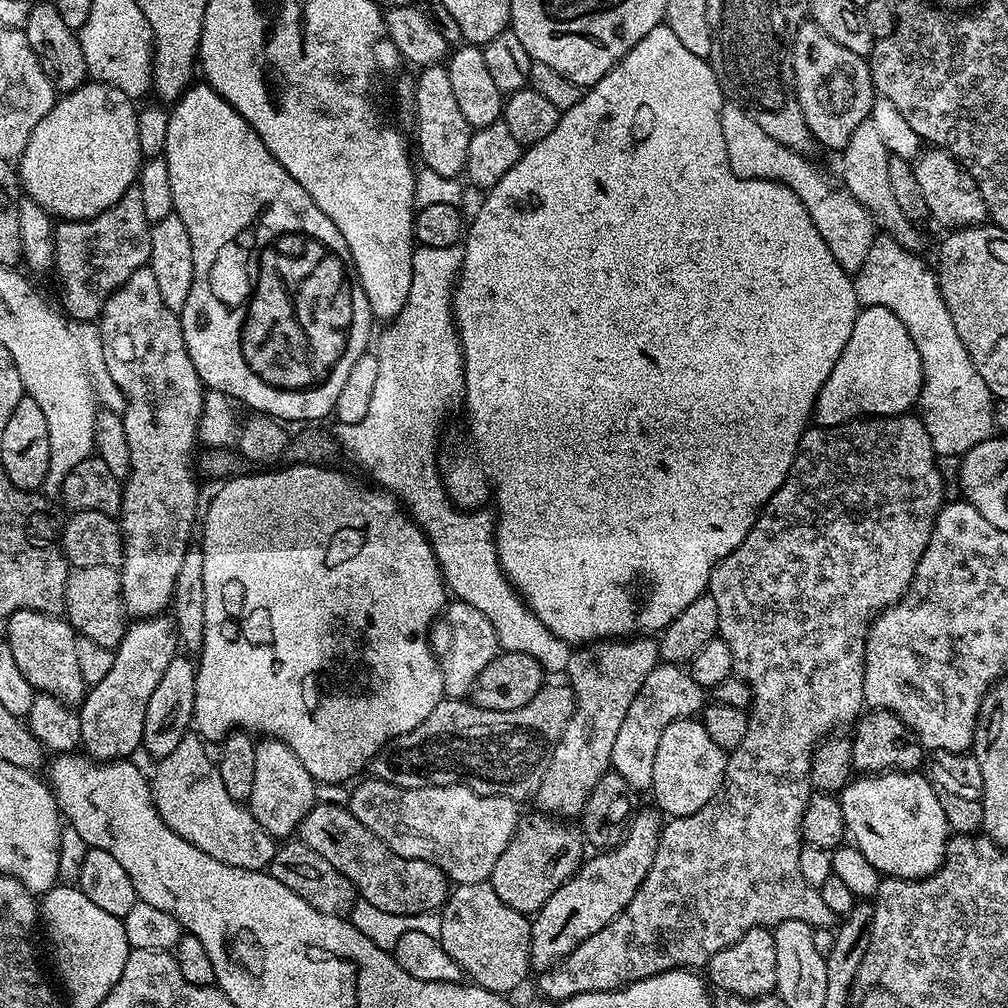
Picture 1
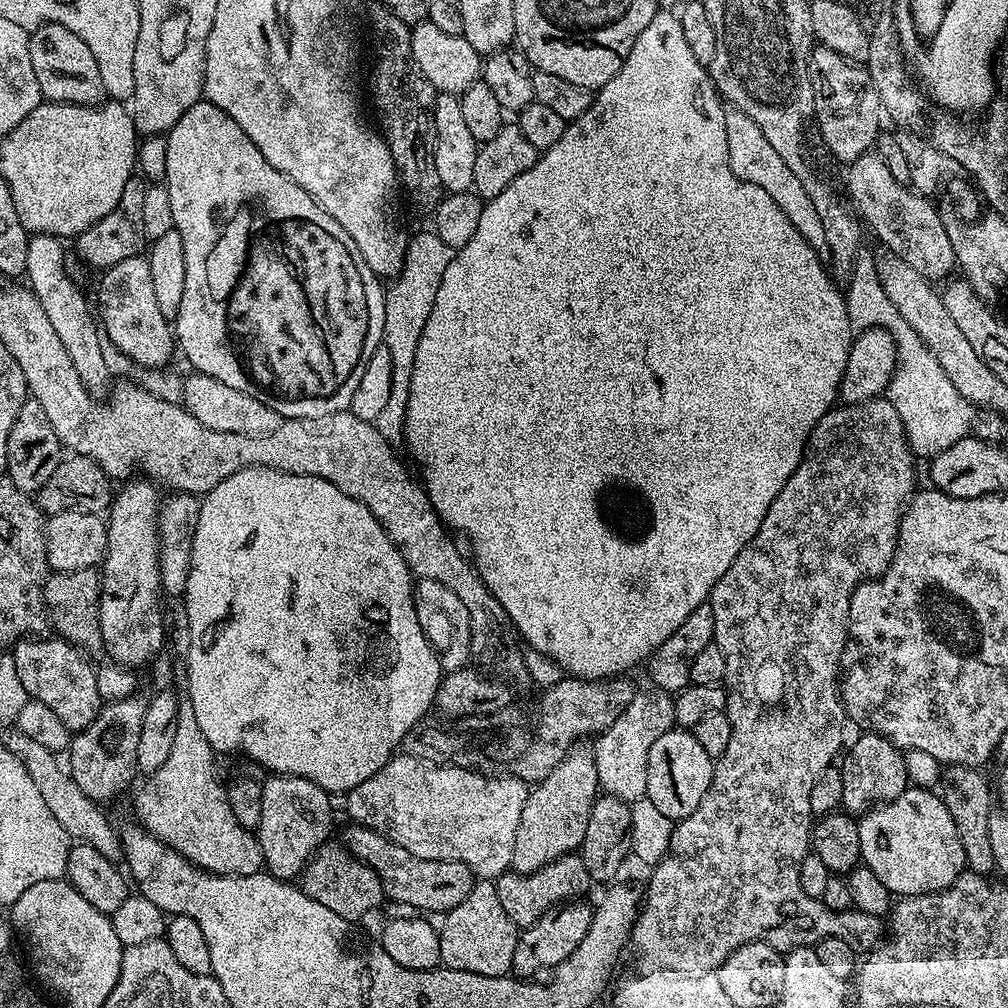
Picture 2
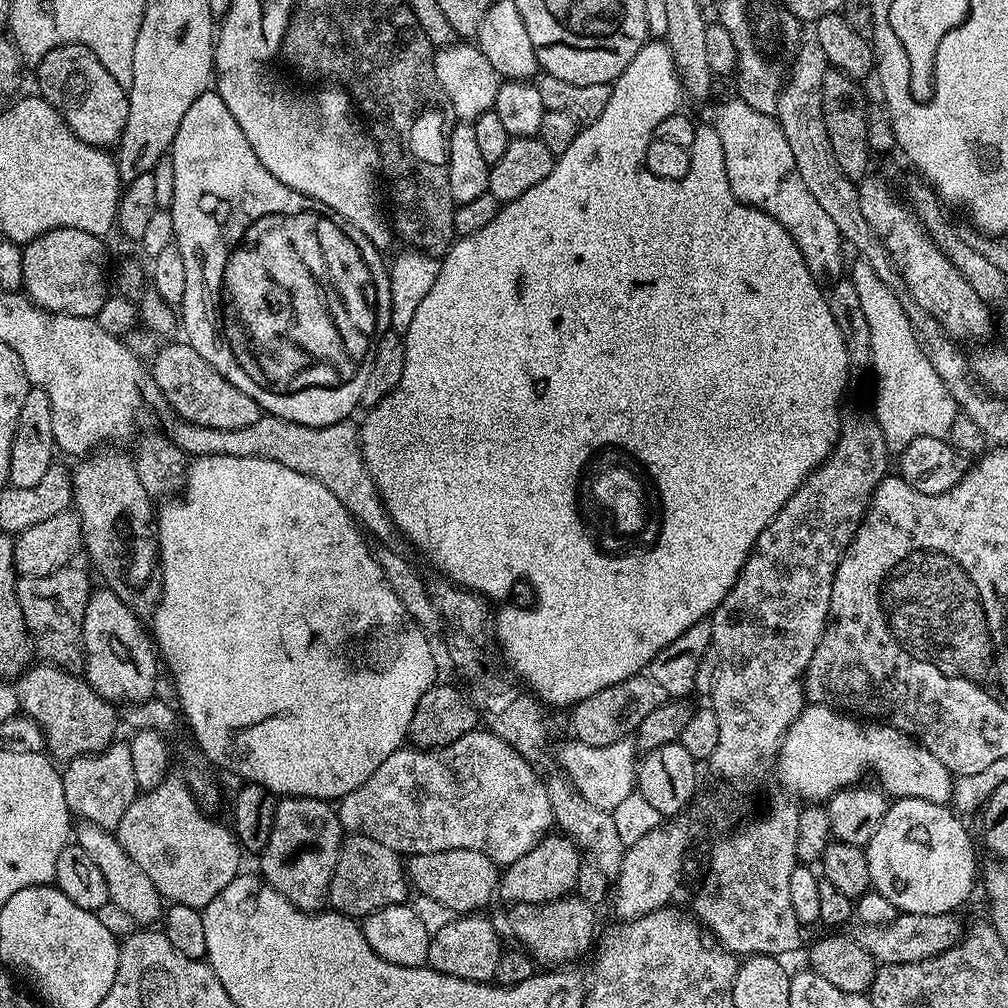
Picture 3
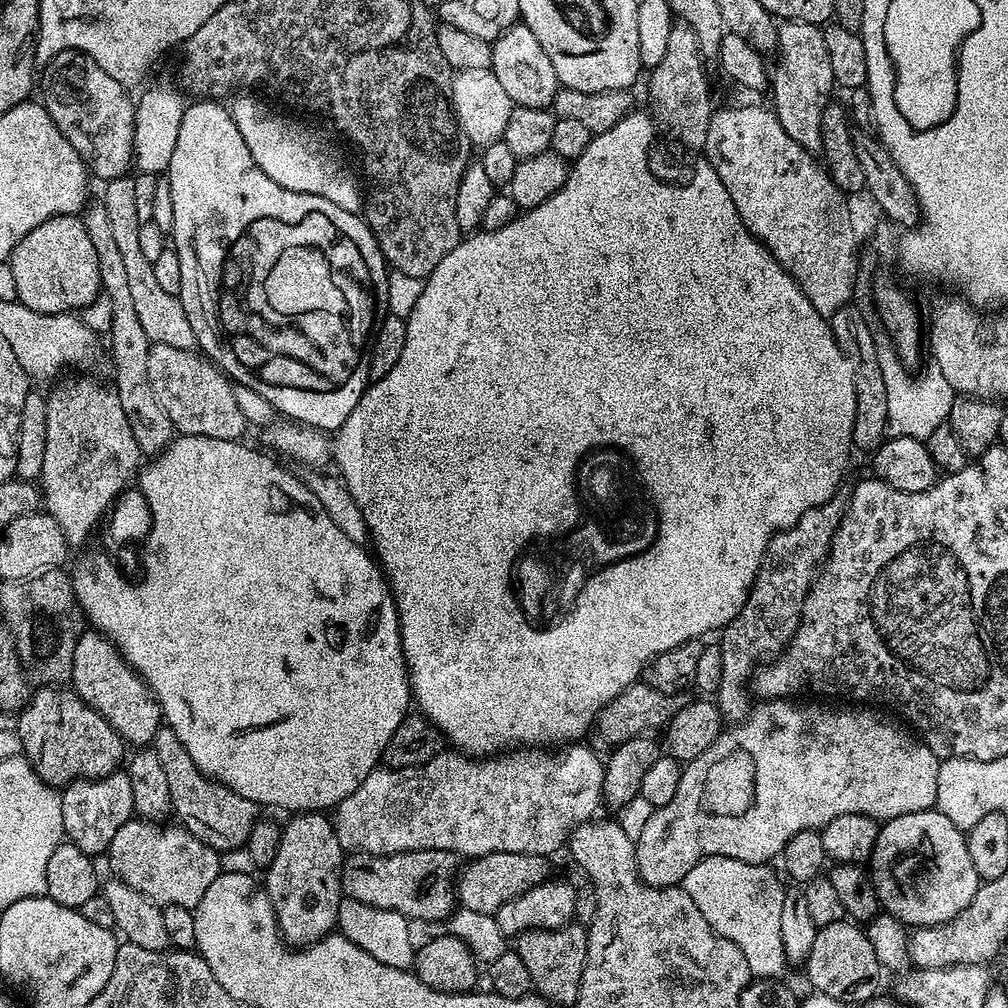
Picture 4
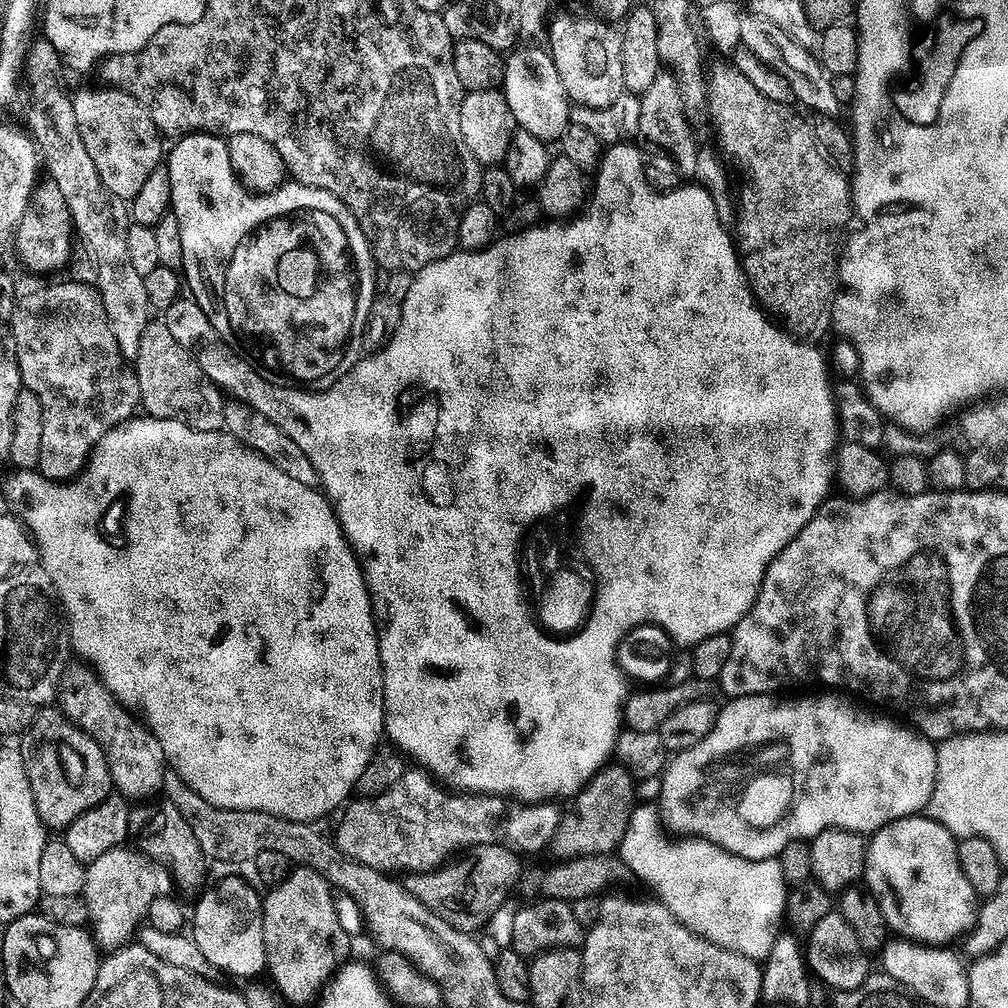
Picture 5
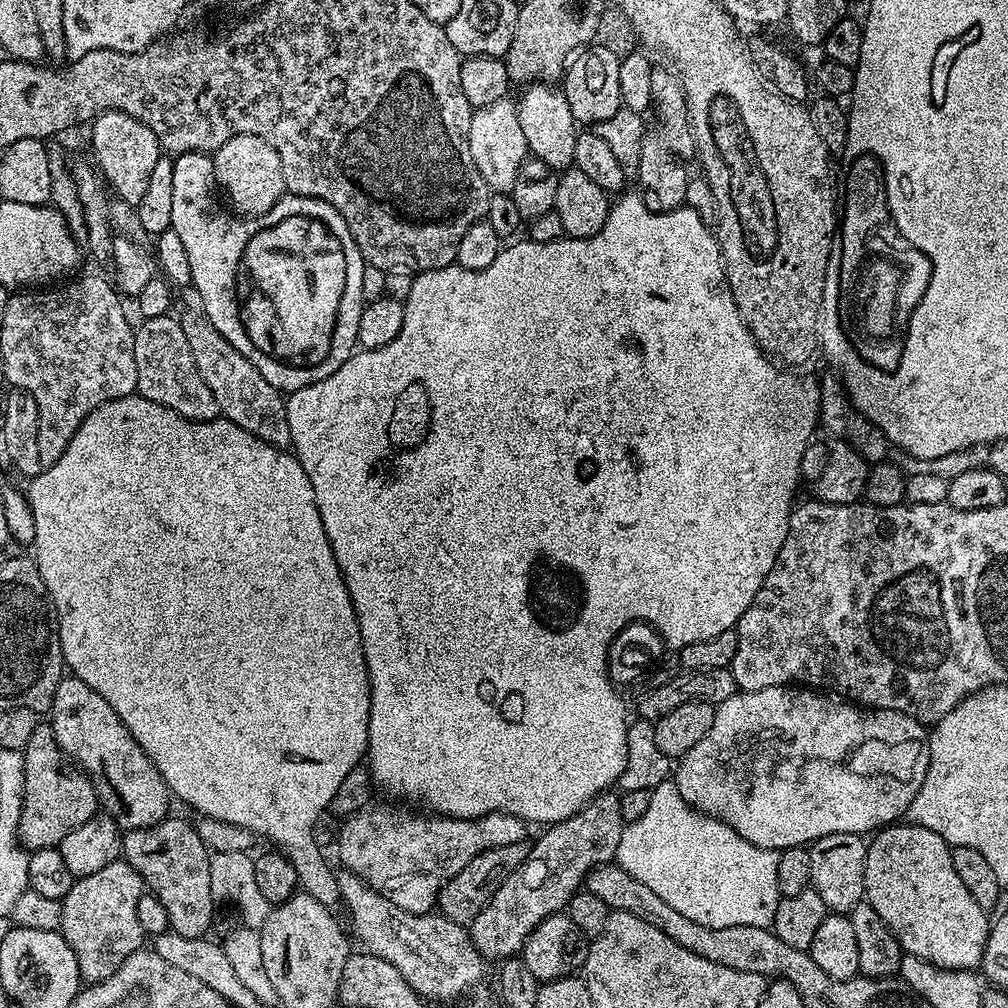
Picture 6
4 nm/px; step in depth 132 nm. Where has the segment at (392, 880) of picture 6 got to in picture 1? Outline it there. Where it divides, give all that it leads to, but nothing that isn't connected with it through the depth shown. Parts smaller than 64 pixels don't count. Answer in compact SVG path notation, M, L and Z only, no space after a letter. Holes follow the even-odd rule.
M659 663L642 682L642 690L630 702L626 718L622 718L622 730L614 738L611 771L617 772L637 793L647 793L654 778L654 754L658 754L658 741L662 739L662 730L675 720L695 717L705 707L706 689L694 682L691 671L678 664ZM375 778L367 779L361 779L361 784L351 789L346 805L348 811L362 822L362 826L366 826L366 830L382 838L391 852L402 854L402 858L436 864L453 885L485 883L492 875L494 862L502 858L502 850L506 850L510 838L516 833L518 804L505 796L483 796L459 782L403 788Z

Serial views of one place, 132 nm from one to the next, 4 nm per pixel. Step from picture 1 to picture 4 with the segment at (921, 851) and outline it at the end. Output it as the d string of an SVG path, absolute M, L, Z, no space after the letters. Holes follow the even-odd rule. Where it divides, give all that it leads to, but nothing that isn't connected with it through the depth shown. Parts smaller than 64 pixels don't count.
M938 810L902 814L887 821L881 827L872 851L870 875L883 911L896 917L905 926L941 924L962 914L962 910L970 906L982 883L978 870L974 870L974 862L970 862L965 833Z

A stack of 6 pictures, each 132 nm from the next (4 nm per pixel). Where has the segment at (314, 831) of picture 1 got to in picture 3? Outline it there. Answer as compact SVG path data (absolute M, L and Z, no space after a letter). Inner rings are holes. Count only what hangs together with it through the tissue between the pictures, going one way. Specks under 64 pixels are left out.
M446 850L427 852L407 857L406 871L413 889L416 888L428 900L449 908L452 914L476 914L497 895L501 869L488 855L478 850Z

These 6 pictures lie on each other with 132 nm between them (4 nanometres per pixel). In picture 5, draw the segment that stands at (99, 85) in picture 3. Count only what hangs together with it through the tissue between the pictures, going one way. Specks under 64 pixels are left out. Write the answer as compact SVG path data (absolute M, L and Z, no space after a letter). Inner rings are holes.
M103 87L80 88L71 93L74 122L78 124L78 134L94 162L94 170L98 170L98 178L102 178L102 186L106 186L112 196L130 202L145 184L146 177L161 167L162 133L134 97L121 88Z

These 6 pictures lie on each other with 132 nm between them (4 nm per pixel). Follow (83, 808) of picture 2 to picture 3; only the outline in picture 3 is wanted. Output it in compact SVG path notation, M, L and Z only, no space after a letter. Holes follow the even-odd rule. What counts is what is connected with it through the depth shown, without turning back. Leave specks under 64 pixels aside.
M80 822L74 828L74 843L82 846L82 850L86 850L90 858L94 858L98 870L102 870L102 878L106 878L106 890L111 904L130 914L137 926L152 926L155 925L152 924L155 920L157 923L161 919L166 904L160 891L156 889L154 882L150 882L150 877L142 868L130 858L130 854L126 854L126 850L118 842L115 831Z

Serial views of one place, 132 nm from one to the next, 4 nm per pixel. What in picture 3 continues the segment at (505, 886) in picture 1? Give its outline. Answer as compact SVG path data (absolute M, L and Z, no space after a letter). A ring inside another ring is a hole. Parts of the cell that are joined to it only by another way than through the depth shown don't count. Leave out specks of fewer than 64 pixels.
M575 894L545 904L514 904L507 911L508 928L512 931L513 938L520 943L517 945L540 966L571 965L568 964L571 960L578 959L586 948L593 947L598 936L597 909Z

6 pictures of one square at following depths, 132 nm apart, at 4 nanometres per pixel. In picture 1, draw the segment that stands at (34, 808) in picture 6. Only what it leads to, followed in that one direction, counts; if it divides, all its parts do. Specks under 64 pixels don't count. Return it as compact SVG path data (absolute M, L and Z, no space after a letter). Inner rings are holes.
M18 610L6 618L6 624L6 645L30 686L36 692L54 694L54 698L67 704L83 704L86 685L82 678L82 669L78 667L78 633L67 619L42 614L38 610Z

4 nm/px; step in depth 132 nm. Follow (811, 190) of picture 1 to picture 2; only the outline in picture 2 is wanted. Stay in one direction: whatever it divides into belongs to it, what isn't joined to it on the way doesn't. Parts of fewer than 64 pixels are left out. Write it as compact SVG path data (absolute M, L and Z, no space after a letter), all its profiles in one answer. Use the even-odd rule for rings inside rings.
M729 107L725 111L724 117L726 118L726 146L730 158L730 170L734 170L734 174L742 182L762 186L762 190L766 190L766 194L770 194L770 198L774 198L774 202L778 202L782 214L786 214L786 218L790 218L794 230L798 230L798 234L802 234L802 238L806 238L806 242L810 242L812 249L821 258L827 257L828 247L826 238L822 235L822 222L818 219L818 210L814 210L814 205L810 203L810 198L806 195L798 174L794 174L794 170L790 170L790 166L786 166L786 162L782 162L782 158L776 153L774 146L770 146L770 142L766 142L762 130L758 130L757 124L751 118L746 118L746 114L742 114L742 110Z

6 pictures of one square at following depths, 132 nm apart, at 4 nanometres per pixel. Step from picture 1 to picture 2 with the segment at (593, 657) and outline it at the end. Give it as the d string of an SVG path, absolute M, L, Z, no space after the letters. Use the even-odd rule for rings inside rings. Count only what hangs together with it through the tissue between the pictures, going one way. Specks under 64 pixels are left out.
M584 747L569 748L547 778L529 791L526 806L522 806L522 818L518 821L518 834L514 834L511 871L530 874L542 870L542 866L575 853L582 838L586 838L586 822L590 822L590 810L600 783L596 753L591 747Z

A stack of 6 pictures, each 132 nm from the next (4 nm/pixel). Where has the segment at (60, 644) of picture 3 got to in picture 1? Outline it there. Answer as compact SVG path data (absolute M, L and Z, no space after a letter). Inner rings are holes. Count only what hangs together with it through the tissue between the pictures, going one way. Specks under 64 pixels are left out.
M86 566L69 571L63 615L80 636L115 650L126 627L124 601L120 598L120 573L110 566Z

